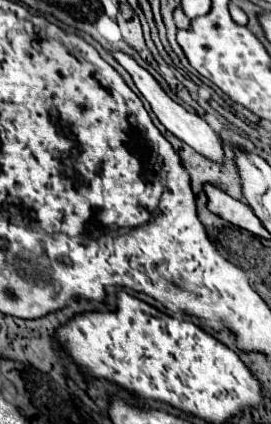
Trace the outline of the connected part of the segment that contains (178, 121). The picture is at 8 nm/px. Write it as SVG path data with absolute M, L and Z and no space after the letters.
M109 51L109 53L111 53L113 59L133 77L135 87L137 87L139 93L149 101L153 113L157 115L157 119L161 121L161 125L163 125L167 131L171 131L171 133L173 133L177 139L181 139L183 143L191 145L197 153L201 153L201 155L205 155L205 157L209 157L209 159L213 159L213 161L217 161L217 163L223 163L223 161L225 161L225 155L223 155L223 141L221 141L221 137L205 123L205 119L201 119L197 113L189 113L183 105L175 103L175 101L163 91L163 87L155 81L155 77L153 77L147 69L143 69L139 63L135 63L129 55L125 55L125 53L121 53L121 51Z

